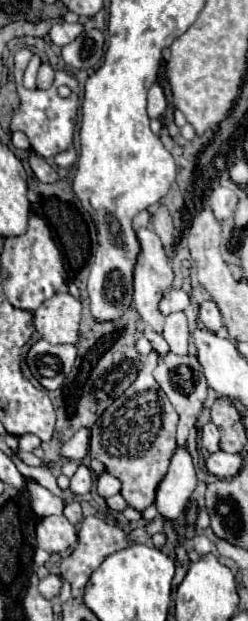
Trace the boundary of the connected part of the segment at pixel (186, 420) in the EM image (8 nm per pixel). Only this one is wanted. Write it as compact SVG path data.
M167 352L165 356L159 356L159 362L157 362L157 368L153 372L157 384L161 386L161 390L167 394L167 398L171 400L173 408L179 412L181 420L179 420L179 426L177 426L177 442L183 444L187 440L187 434L189 434L189 426L195 424L201 408L203 408L203 402L207 398L207 378L203 376L203 368L197 360L195 354L187 354L187 356L175 356L173 352Z

